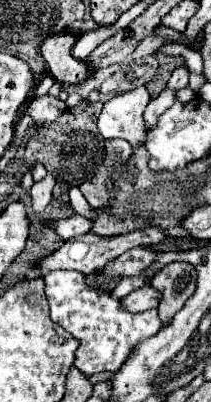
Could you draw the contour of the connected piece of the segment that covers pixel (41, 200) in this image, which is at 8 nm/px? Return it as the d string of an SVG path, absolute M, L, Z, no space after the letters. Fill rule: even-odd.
M47 172L47 176L41 182L33 184L31 196L33 196L33 210L35 212L43 212L43 208L49 204L55 184L57 184L57 176L53 172Z

